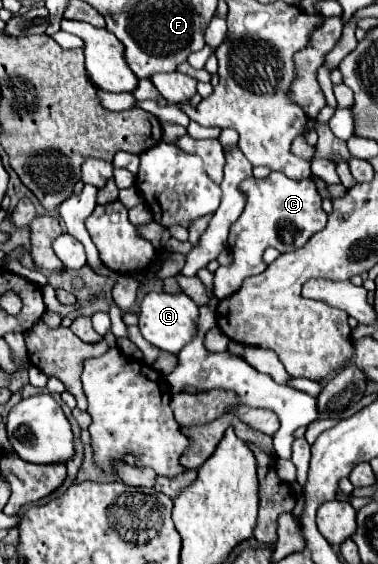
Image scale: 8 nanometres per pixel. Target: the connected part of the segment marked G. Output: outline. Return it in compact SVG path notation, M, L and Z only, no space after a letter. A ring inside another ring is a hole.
M147 293L139 307L139 329L141 335L159 349L169 353L179 353L197 335L199 305L185 293Z

